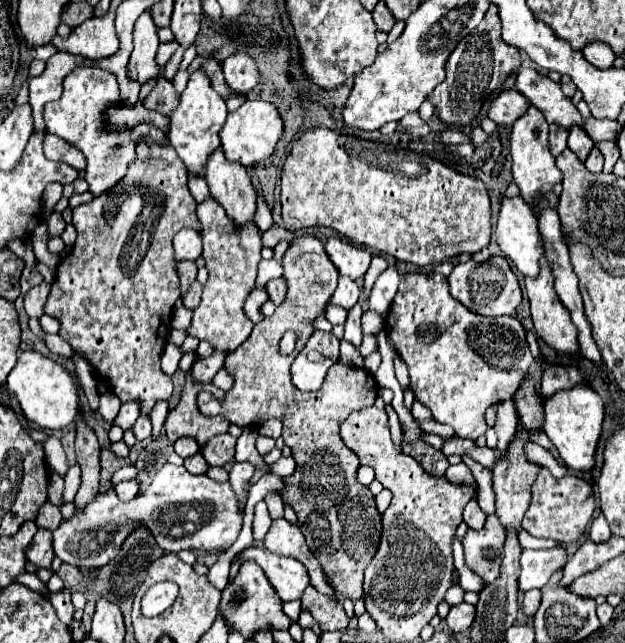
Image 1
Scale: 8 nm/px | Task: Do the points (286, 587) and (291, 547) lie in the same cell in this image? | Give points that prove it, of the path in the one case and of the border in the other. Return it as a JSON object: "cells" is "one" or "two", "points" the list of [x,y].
{"cells":"two","points":[[264,546],[271,553],[292,557],[300,561],[308,571],[310,586]]}

